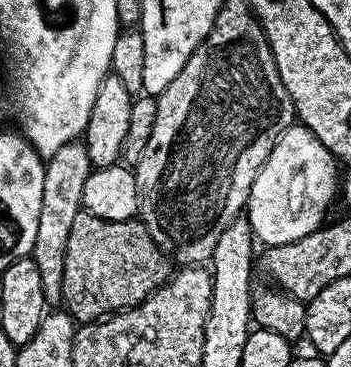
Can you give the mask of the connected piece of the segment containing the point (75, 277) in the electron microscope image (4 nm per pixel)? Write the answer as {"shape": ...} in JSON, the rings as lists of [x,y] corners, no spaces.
{"shape":[[[83,209],[72,221],[72,233],[68,233],[68,249],[64,257],[64,285],[62,303],[75,320],[93,321],[124,311],[143,303],[156,289],[163,287],[172,274],[171,260],[152,241],[148,229],[137,218],[124,221],[108,221]]]}

